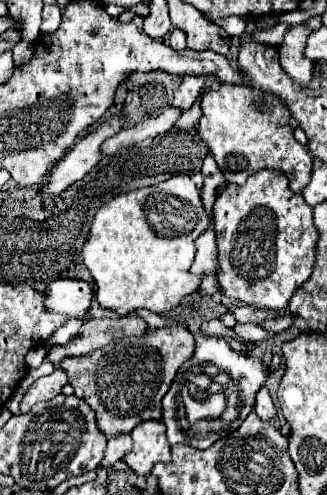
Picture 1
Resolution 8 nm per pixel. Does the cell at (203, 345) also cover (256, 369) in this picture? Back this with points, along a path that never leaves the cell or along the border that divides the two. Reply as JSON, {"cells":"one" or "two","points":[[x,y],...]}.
{"cells":"one","points":[[254,369]]}

